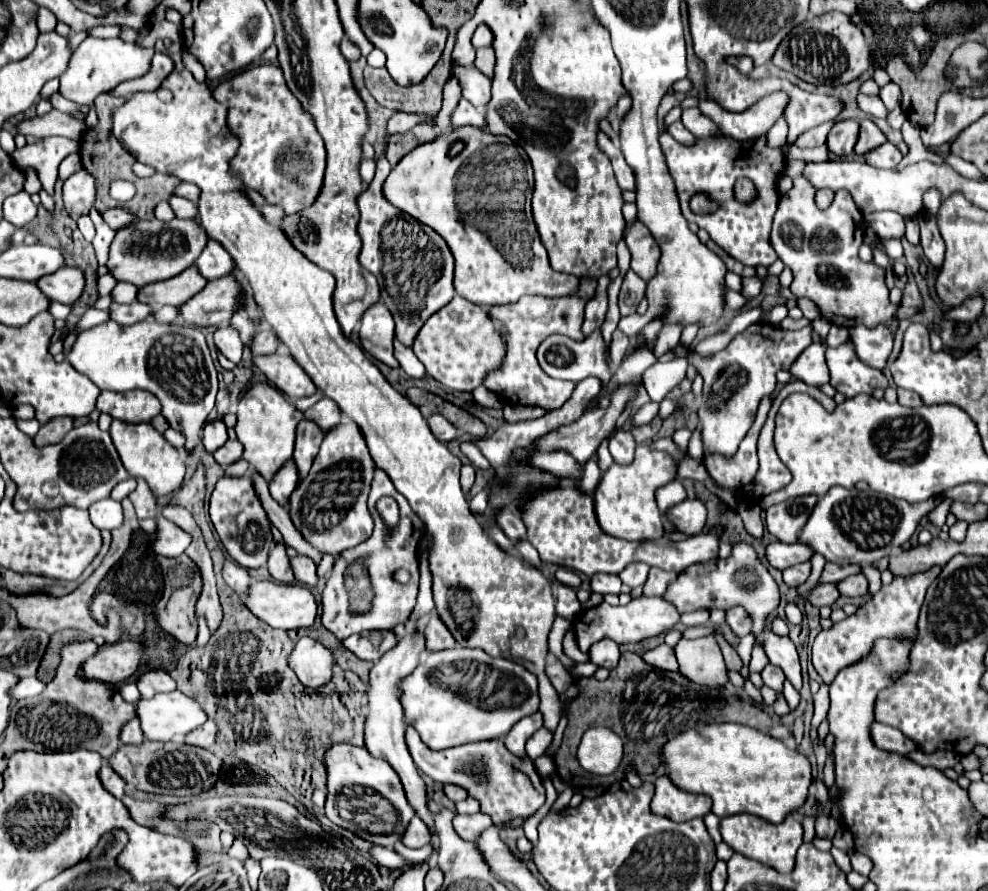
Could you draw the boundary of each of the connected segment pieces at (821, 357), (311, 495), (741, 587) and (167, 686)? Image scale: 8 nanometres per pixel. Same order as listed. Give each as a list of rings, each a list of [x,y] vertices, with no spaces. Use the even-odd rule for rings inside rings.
[[[823,343],[809,345],[792,364],[790,373],[795,379],[811,387],[821,387],[829,383],[829,369],[825,365],[825,345]]]
[[[345,419],[325,433],[321,451],[315,457],[309,475],[291,493],[287,505],[293,525],[301,531],[307,543],[315,545],[321,553],[339,555],[371,535],[373,519],[367,511],[367,495],[373,473],[375,463],[367,453],[367,443],[363,441],[363,433],[359,433],[355,421]],[[335,467],[337,475],[333,473]]]
[[[737,541],[731,545],[731,555],[727,559],[711,559],[703,561],[699,565],[691,565],[679,577],[667,587],[667,593],[663,593],[663,599],[671,603],[679,613],[691,613],[697,609],[731,609],[731,607],[743,607],[747,609],[747,615],[751,617],[753,629],[751,635],[755,637],[755,645],[761,645],[769,661],[783,669],[787,679],[793,683],[795,689],[801,689],[801,667],[799,667],[799,655],[789,637],[779,637],[767,627],[769,615],[779,607],[779,587],[771,573],[767,571],[767,565],[757,557],[757,551],[753,545],[745,541]]]
[[[151,669],[151,671],[143,673],[137,679],[137,685],[139,685],[139,691],[141,691],[141,697],[143,699],[151,699],[157,693],[175,691],[177,689],[173,677],[165,669]]]

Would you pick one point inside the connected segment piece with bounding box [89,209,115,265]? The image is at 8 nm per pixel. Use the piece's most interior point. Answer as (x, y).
(105, 235)

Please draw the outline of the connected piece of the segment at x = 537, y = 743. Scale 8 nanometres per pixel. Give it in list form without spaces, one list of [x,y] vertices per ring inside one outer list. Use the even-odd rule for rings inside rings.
[[[541,727],[539,731],[535,731],[535,733],[527,739],[527,755],[529,755],[531,759],[539,757],[539,755],[551,745],[551,739],[553,739],[551,731],[547,731],[545,727]]]

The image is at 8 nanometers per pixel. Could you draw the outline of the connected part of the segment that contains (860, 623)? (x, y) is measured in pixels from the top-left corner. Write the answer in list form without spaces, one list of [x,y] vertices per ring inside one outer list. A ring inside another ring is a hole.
[[[931,567],[925,573],[915,573],[909,577],[893,577],[893,581],[889,585],[883,585],[881,591],[875,593],[867,605],[857,609],[857,613],[821,631],[815,637],[815,649],[813,649],[813,667],[821,675],[821,679],[825,683],[831,683],[835,679],[835,673],[839,673],[839,669],[865,657],[871,651],[873,641],[879,637],[915,639],[917,637],[917,617],[919,617],[919,609],[925,599],[925,591],[939,573],[941,573],[941,567]]]

